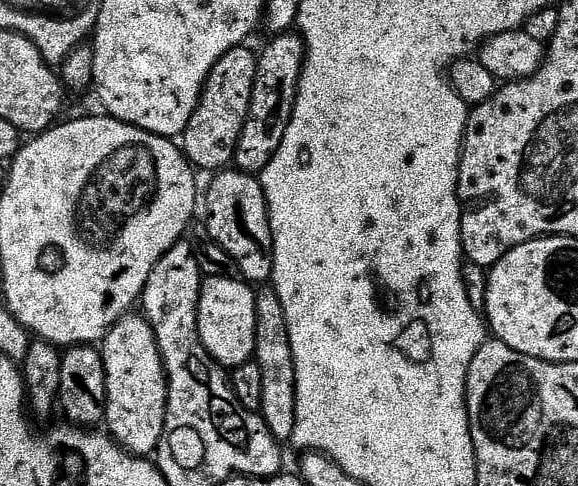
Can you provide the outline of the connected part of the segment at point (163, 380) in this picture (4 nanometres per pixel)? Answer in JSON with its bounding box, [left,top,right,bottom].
[103,314,169,457]

